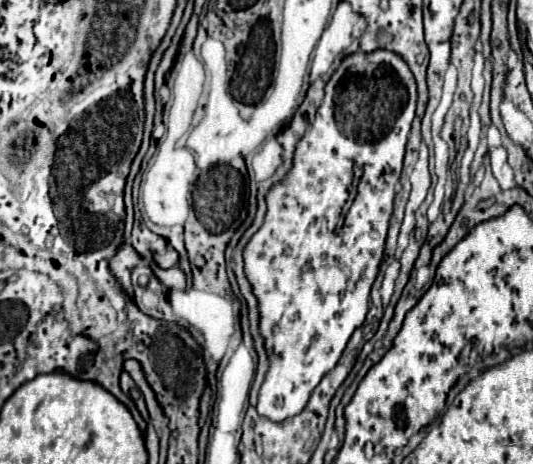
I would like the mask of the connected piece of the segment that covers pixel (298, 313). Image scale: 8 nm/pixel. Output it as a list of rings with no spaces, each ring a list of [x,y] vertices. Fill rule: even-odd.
[[[377,49],[373,53],[357,51],[347,55],[325,87],[325,99],[317,109],[311,131],[297,145],[293,169],[289,171],[287,179],[275,185],[267,195],[265,223],[247,243],[243,259],[245,275],[259,299],[259,327],[265,335],[267,353],[271,357],[271,367],[259,391],[257,411],[271,421],[283,421],[303,411],[311,391],[317,387],[323,375],[337,365],[349,337],[365,321],[369,309],[369,291],[383,259],[389,217],[393,213],[395,183],[401,175],[407,133],[415,117],[415,101],[415,77],[397,53]],[[353,165],[361,165],[363,175],[343,227],[337,227],[341,207],[347,201],[347,191],[353,179]],[[334,265],[345,267],[349,277],[343,291],[326,293],[324,270],[328,268],[332,271]]]

